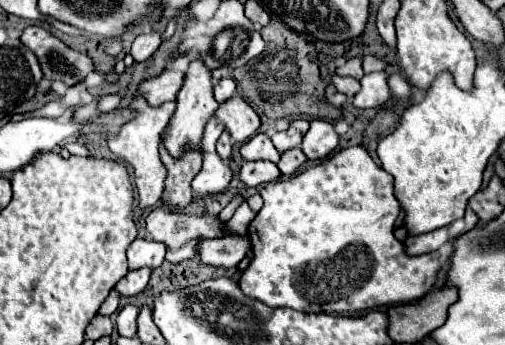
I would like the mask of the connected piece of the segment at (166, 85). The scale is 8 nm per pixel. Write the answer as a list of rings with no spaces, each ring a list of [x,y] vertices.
[[[164,69],[158,77],[144,81],[138,91],[148,97],[150,105],[162,105],[166,101],[176,101],[176,95],[184,83],[184,73],[182,71],[172,71]]]

